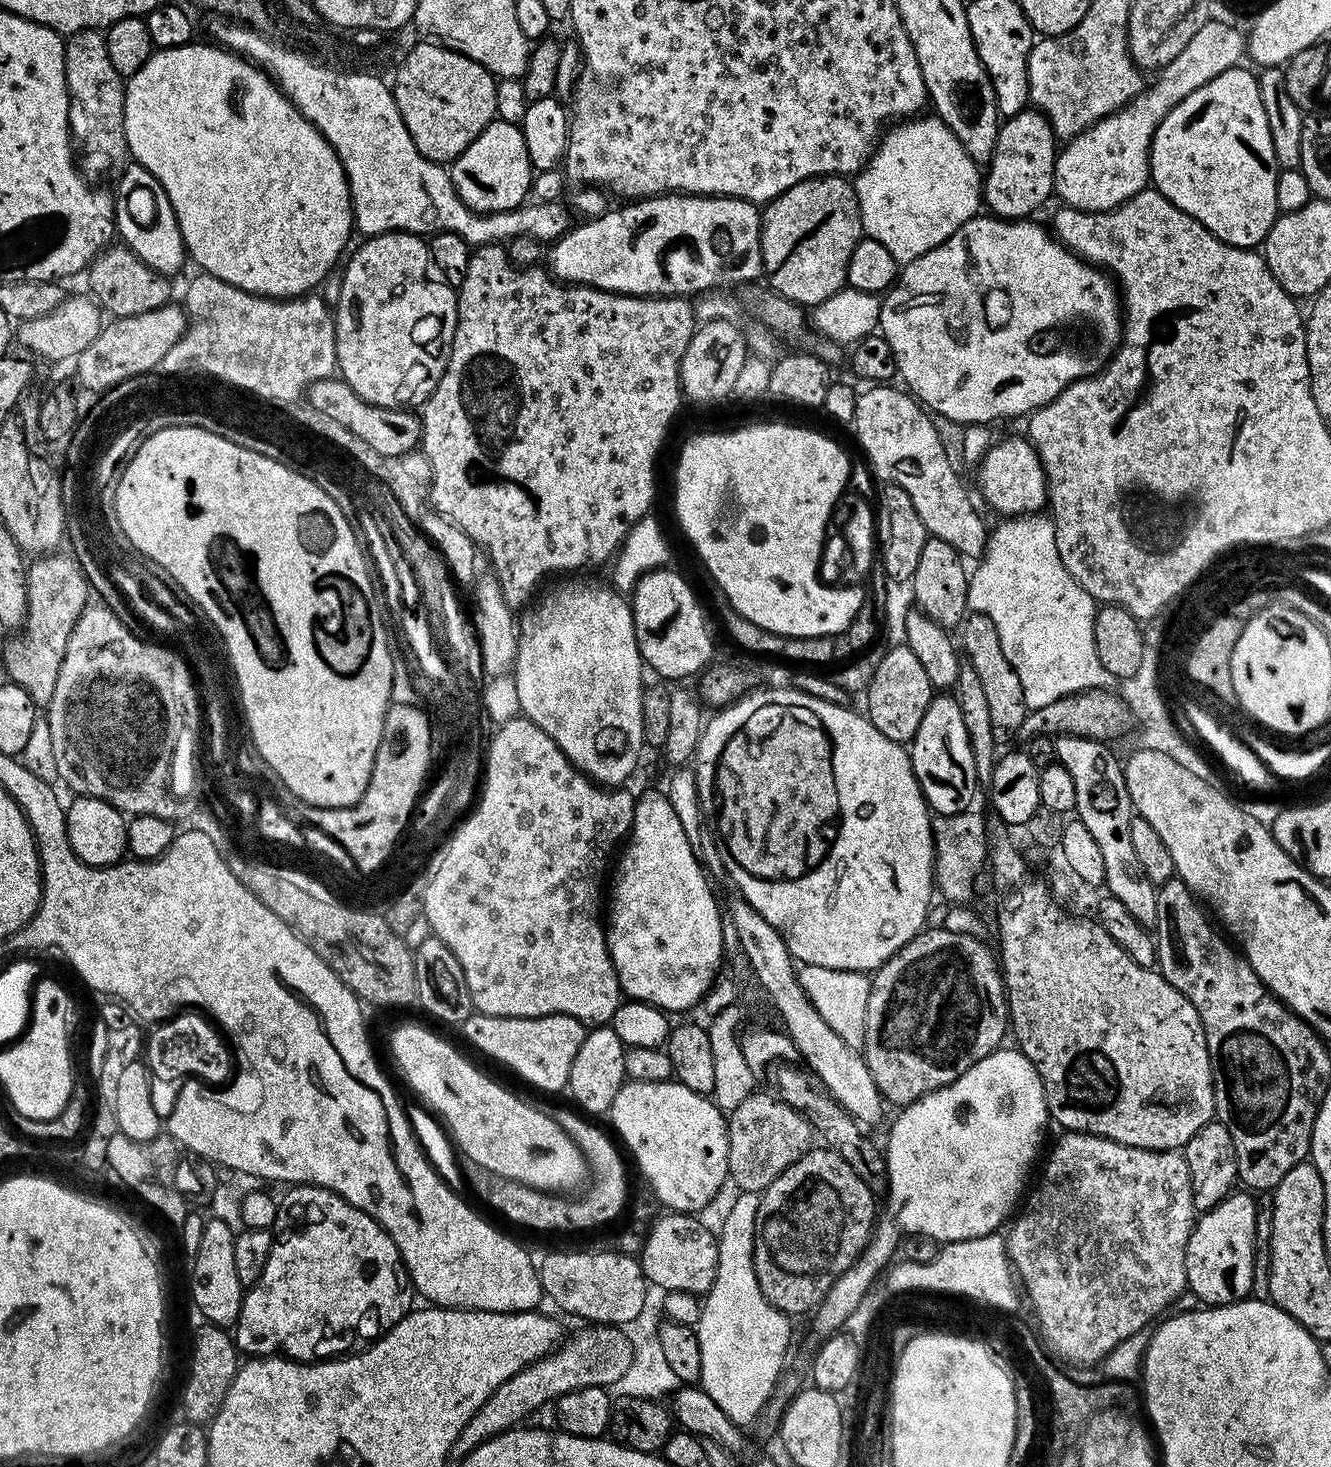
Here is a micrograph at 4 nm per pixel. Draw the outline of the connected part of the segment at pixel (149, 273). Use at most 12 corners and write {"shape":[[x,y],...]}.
{"shape":[[109,246],[88,265],[91,299],[109,317],[169,303],[172,280]]}

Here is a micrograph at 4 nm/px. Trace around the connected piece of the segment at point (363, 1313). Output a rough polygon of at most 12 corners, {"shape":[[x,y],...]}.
{"shape":[[289,1187],[234,1325],[248,1358],[324,1362],[413,1307],[394,1238]]}

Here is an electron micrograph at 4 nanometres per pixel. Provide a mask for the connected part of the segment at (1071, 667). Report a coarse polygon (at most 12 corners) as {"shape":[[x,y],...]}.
{"shape":[[1044,514],[988,533],[967,607],[1025,709],[1105,688],[1097,601]]}

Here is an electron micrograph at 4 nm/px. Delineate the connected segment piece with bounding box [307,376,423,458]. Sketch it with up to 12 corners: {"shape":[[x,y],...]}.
{"shape":[[339,377],[319,379],[312,407],[379,455],[413,453],[415,411],[367,403]]}

